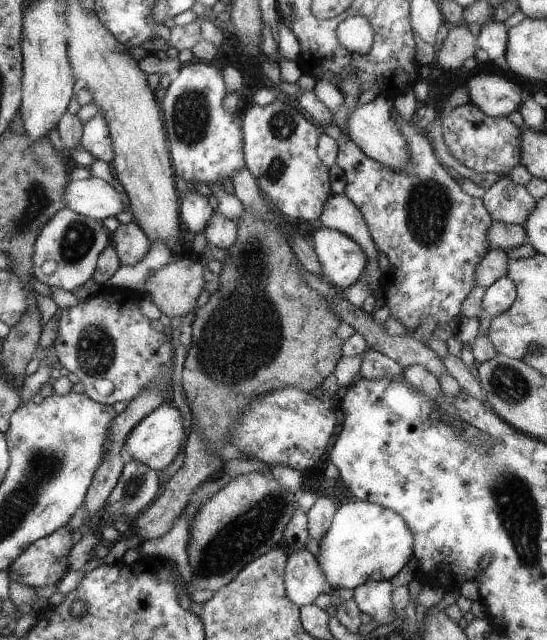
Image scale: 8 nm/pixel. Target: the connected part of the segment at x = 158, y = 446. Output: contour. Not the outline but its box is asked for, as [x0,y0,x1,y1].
[125,401,188,471]

